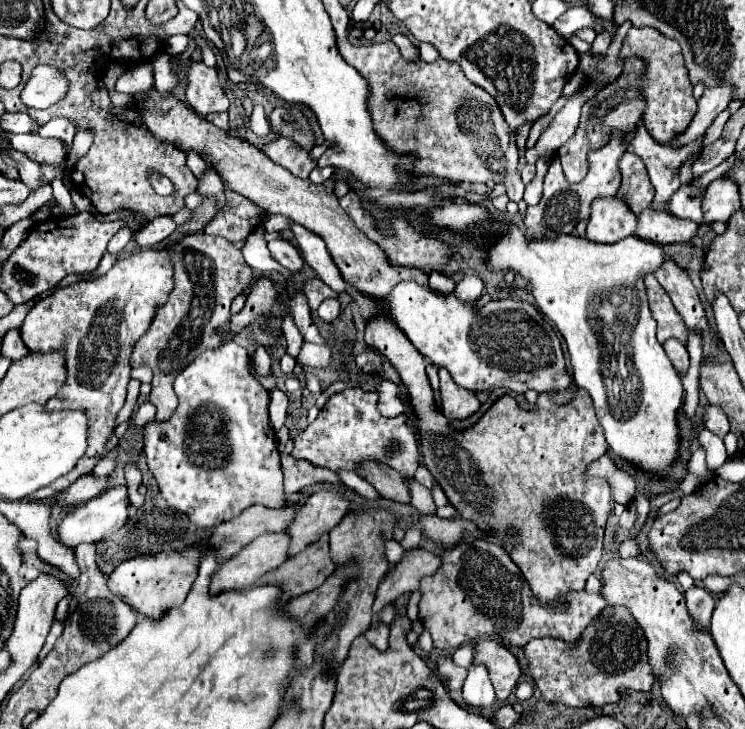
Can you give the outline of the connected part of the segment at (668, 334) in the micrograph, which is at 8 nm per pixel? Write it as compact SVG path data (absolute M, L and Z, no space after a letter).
M653 274L645 276L645 288L647 288L647 298L649 298L649 308L653 312L653 318L657 320L659 344L665 344L665 340L675 338L683 346L687 346L689 328Z

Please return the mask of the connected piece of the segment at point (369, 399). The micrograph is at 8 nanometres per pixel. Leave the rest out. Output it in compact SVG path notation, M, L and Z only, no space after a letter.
M345 388L331 396L317 420L297 436L291 454L329 470L355 470L363 460L379 460L399 474L413 476L419 466L419 448L409 414L399 414L395 418L381 416L377 410L377 394L361 388Z

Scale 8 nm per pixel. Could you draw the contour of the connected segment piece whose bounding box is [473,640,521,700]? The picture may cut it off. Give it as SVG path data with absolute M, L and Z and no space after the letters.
M479 640L473 648L473 664L481 664L489 670L489 678L495 686L497 698L507 700L521 676L521 668L515 656L505 646L493 640Z

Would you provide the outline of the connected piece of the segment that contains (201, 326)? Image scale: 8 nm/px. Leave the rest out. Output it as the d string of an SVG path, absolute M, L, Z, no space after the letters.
M191 234L169 244L165 254L173 264L173 290L167 302L157 308L149 330L135 342L131 352L131 368L149 366L153 370L149 400L157 406L157 420L165 420L177 408L177 396L173 392L175 376L201 352L233 340L233 336L219 336L217 328L229 328L231 302L251 284L251 268L241 250L219 236Z

